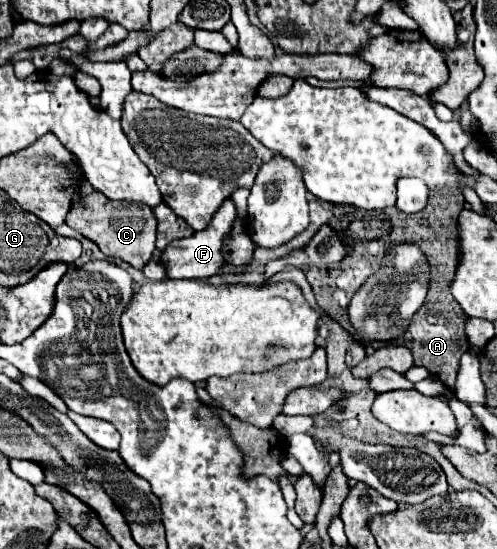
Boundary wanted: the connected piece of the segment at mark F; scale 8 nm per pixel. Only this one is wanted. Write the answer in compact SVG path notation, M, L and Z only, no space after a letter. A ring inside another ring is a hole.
M228 198L224 200L224 204L220 206L220 210L214 214L212 222L208 224L208 228L194 232L190 238L184 240L174 240L164 252L162 252L162 260L166 262L168 268L168 278L186 278L186 280L198 280L198 278L208 278L220 272L220 268L228 262L226 254L224 254L224 238L232 232L232 226L236 222L236 206L234 202Z

